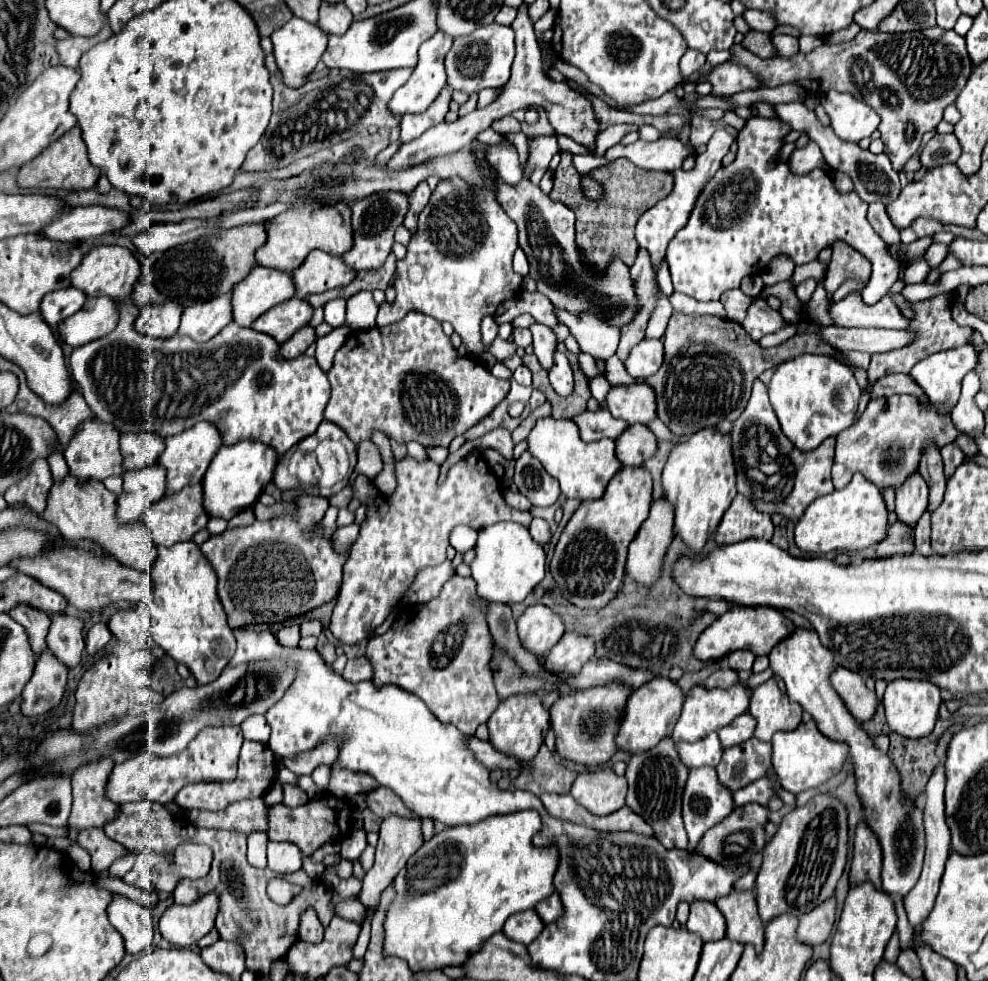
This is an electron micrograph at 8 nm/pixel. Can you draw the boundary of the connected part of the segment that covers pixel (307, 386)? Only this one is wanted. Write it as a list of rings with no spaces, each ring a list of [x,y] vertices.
[[[125,301],[119,323],[109,335],[75,347],[69,355],[69,371],[99,421],[111,423],[119,433],[149,431],[163,439],[183,433],[199,421],[209,421],[219,429],[223,445],[233,445],[241,439],[261,441],[275,449],[277,459],[317,431],[329,401],[329,381],[315,357],[299,355],[287,361],[279,355],[279,343],[273,337],[235,323],[227,325],[207,343],[195,343],[191,337],[179,333],[169,339],[151,339],[135,331],[133,323],[137,315],[138,308],[131,301]]]

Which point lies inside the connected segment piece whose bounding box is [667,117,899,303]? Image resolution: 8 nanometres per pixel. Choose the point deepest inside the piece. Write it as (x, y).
(754, 209)

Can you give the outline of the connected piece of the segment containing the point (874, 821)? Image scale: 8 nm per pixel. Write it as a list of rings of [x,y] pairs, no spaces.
[[[795,629],[791,633],[791,637],[787,637],[785,641],[781,641],[769,655],[771,661],[771,669],[785,681],[787,687],[787,697],[795,703],[799,703],[803,707],[803,711],[811,713],[811,717],[815,719],[819,731],[823,735],[827,735],[833,741],[843,741],[849,747],[849,761],[853,763],[853,771],[855,771],[855,779],[857,779],[857,795],[861,799],[863,811],[865,811],[865,823],[867,827],[877,835],[881,851],[883,851],[883,891],[889,895],[901,895],[905,897],[917,883],[921,867],[923,867],[923,855],[925,855],[925,829],[921,823],[921,809],[919,807],[911,807],[905,801],[905,795],[901,791],[901,775],[897,771],[897,767],[891,763],[891,759],[881,753],[875,745],[873,739],[865,733],[865,729],[861,727],[859,721],[855,721],[851,717],[851,713],[845,709],[843,699],[837,695],[837,691],[831,687],[829,675],[837,669],[831,653],[821,645],[819,637],[815,631],[805,631],[805,629]]]

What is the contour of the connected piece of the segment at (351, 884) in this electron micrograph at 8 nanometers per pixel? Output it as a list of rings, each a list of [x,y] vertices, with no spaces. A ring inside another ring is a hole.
[[[349,877],[349,879],[341,881],[341,883],[335,887],[335,891],[333,891],[335,895],[332,897],[331,907],[334,908],[340,901],[347,899],[347,897],[357,897],[359,891],[361,891],[361,881],[359,881],[359,879]]]

